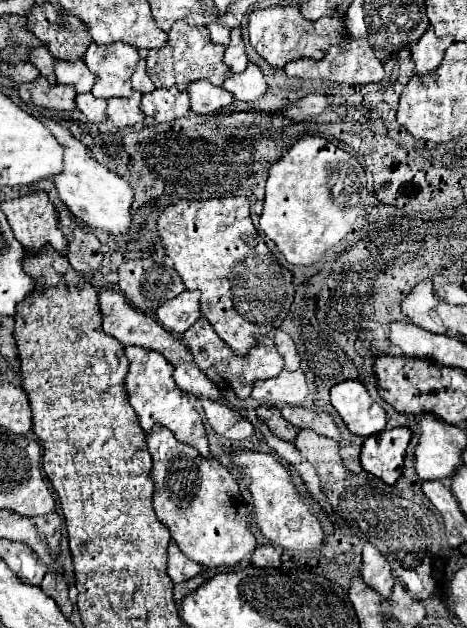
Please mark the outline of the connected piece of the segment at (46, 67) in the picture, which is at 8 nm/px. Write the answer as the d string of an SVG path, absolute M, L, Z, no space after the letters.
M39 46L35 50L31 50L31 58L29 58L31 64L35 64L35 68L41 72L41 76L45 76L51 84L55 84L55 74L53 74L53 62L55 58L49 54L49 50L45 46Z

